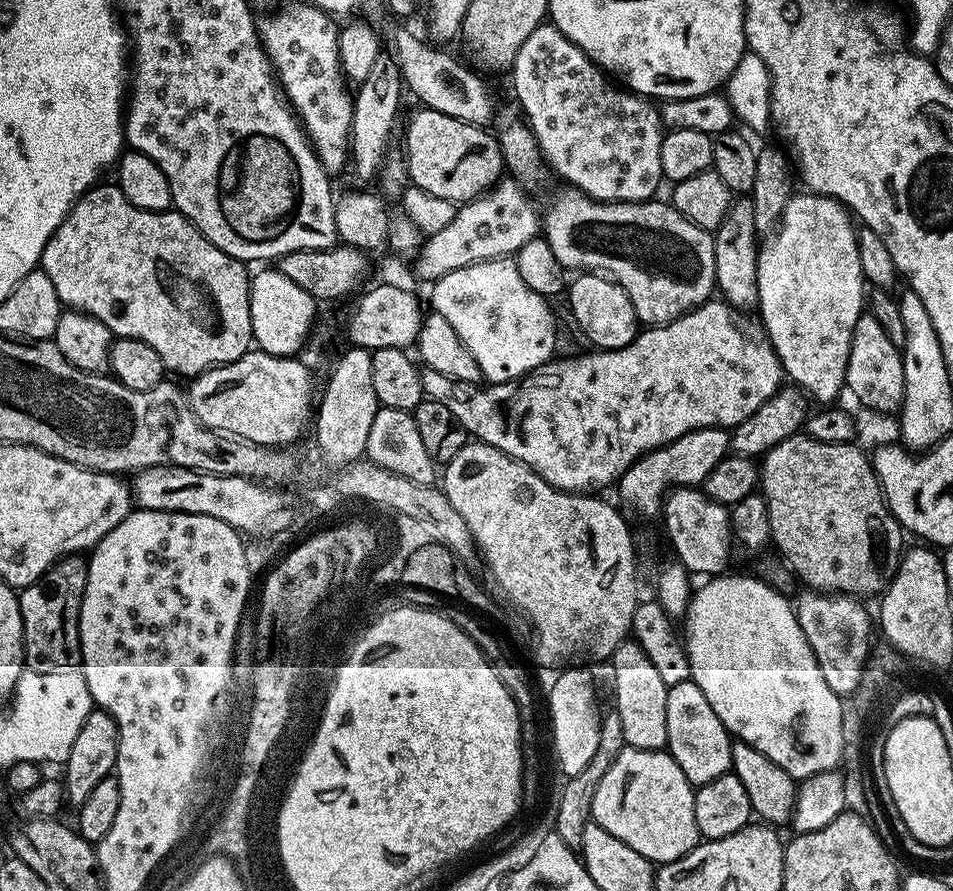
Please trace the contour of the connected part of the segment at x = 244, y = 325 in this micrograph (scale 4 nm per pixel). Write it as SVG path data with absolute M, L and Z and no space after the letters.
M112 182L97 183L88 192L77 200L76 204L68 212L68 217L54 230L50 242L42 250L42 258L39 267L54 282L54 290L58 290L58 298L61 305L78 312L87 312L89 316L98 318L111 330L113 337L134 338L146 342L146 346L154 346L158 350L158 358L162 358L165 369L169 373L177 372L180 376L195 378L201 372L207 372L208 369L216 367L217 364L233 364L238 358L242 358L245 352L249 351L252 339L252 318L250 316L250 294L252 285L250 283L250 272L247 272L245 261L235 260L230 254L218 250L207 238L194 227L187 218L181 216L175 210L166 212L151 212L142 210L134 206L122 194L122 190Z

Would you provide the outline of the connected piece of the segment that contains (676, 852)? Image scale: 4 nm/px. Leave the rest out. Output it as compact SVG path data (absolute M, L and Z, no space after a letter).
M625 746L602 775L602 780L594 793L591 823L602 826L602 830L626 842L630 850L638 850L638 854L652 861L653 865L669 864L682 858L701 843L698 822L694 822L695 797L694 785L688 781L686 774L682 774L678 762L674 762L674 758L667 750L655 752Z

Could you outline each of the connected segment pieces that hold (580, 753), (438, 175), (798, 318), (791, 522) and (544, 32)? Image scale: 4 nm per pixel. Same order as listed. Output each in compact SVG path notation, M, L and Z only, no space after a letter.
M587 667L563 669L548 692L548 712L552 715L552 744L565 777L578 775L598 749L602 712L596 709L596 688Z
M417 107L417 112L408 120L408 129L404 132L402 151L408 162L408 178L415 187L426 190L426 194L434 194L434 198L446 198L459 206L469 200L484 195L505 175L504 155L500 149L500 141L492 136L487 127L459 121L447 114L440 114L428 107Z
M807 190L786 202L778 227L768 245L761 247L756 261L758 313L766 339L778 354L785 377L817 405L828 406L845 391L846 366L854 338L854 326L866 308L866 281L858 262L857 225L843 204Z
M807 434L787 436L778 446L764 453L759 465L759 487L768 507L771 543L784 555L799 583L801 580L804 586L818 592L876 598L898 570L900 557L906 551L906 533L884 501L869 453L856 447L855 443L818 442Z
M551 22L540 24L538 30L534 30L534 34L530 34L530 38L526 38L526 42L522 42L522 50L518 50L518 58L514 58L510 75L512 75L512 88L516 91L517 102L515 101L515 103L522 109L523 119L528 127L532 129L545 165L551 171L553 168L565 180L563 182L565 185L578 189L579 192L592 197L593 200L617 200L618 202L638 202L639 204L643 200L653 199L659 193L656 191L659 190L660 184L662 185L664 180L662 142L664 141L666 128L660 119L659 107L651 99L638 96L635 92L621 86L619 83L613 82L604 69L597 66L578 46L574 46L574 42L570 42L570 38L566 38L566 34L562 34L562 30L558 30L555 24Z

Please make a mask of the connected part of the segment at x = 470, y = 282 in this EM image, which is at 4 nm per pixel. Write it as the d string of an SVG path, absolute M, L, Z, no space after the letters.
M501 258L483 260L477 264L466 266L462 270L454 270L431 285L431 311L442 314L450 326L454 326L454 334L462 338L466 350L474 354L480 367L480 375L485 381L501 384L507 380L519 380L537 368L543 368L553 359L556 348L556 320L552 317L552 308L545 297L538 295L526 282L522 282L522 274L518 274L515 259Z

